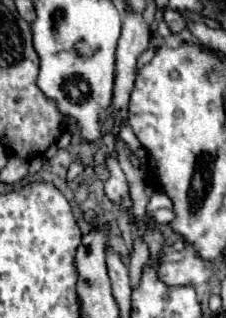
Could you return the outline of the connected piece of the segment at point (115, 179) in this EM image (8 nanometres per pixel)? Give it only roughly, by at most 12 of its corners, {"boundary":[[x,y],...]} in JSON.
{"boundary":[[113,155],[105,157],[105,195],[117,203],[129,193],[125,173]]}

